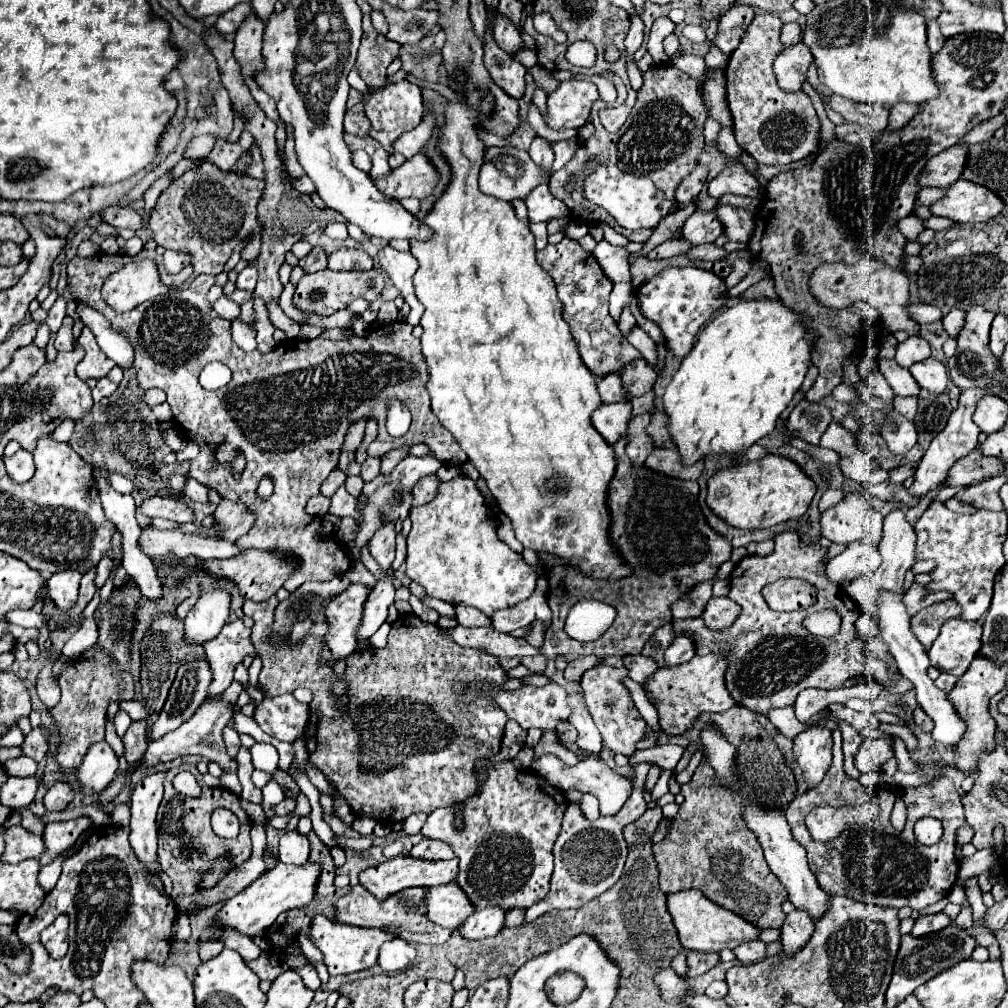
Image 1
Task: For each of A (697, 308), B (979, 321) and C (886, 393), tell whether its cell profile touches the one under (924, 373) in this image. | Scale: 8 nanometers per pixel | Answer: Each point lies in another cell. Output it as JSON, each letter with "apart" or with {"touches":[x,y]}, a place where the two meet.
{"A":"apart","B":{"touches":[947,371]},"C":"apart"}

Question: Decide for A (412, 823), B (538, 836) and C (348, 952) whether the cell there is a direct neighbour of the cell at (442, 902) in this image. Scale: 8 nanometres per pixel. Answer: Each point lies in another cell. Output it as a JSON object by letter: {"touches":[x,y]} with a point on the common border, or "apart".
{"A":"apart","B":{"touches":[466,894]},"C":"apart"}

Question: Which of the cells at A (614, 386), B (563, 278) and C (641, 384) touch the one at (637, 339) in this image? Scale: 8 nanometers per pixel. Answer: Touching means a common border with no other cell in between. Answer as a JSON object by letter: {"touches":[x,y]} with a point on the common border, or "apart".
{"A":"apart","B":{"touches":[633,345]},"C":{"touches":[648,362]}}

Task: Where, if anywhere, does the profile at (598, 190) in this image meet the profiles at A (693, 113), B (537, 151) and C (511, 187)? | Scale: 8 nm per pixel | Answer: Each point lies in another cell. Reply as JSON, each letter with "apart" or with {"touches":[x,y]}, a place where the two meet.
{"A":{"touches":[641,176]},"B":"apart","C":"apart"}

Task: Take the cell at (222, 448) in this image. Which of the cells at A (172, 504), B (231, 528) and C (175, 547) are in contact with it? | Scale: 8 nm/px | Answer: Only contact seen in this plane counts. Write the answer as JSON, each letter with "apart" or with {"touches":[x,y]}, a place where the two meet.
{"A":"apart","B":{"touches":[247,510]},"C":{"touches":[236,546]}}

